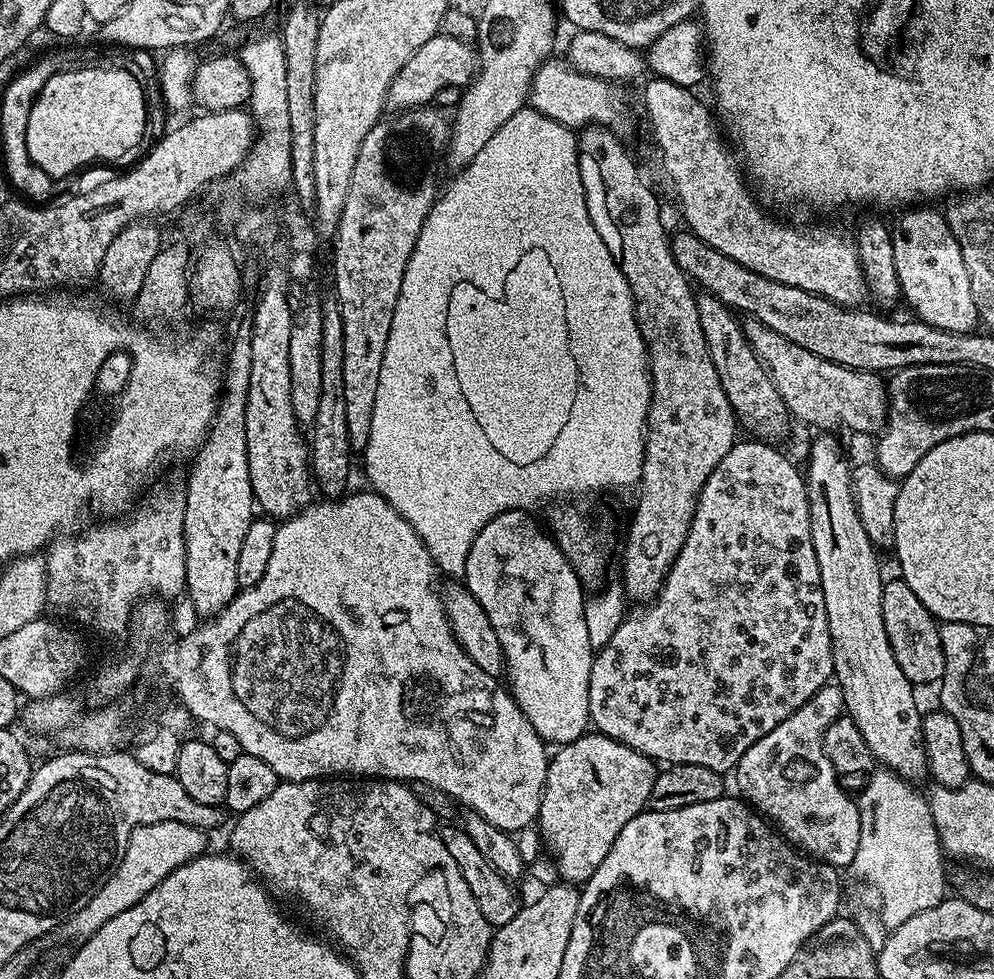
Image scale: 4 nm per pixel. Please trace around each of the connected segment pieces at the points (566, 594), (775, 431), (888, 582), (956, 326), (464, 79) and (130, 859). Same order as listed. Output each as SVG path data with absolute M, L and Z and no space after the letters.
M524 510L497 511L495 518L490 522L486 522L486 526L480 528L478 538L474 538L474 542L470 546L470 554L466 558L466 570L462 580L468 589L472 591L474 598L478 598L482 610L486 610L486 618L490 618L490 626L494 626L494 634L498 634L498 642L502 642L506 665L506 680L510 685L510 691L512 697L516 700L517 706L530 722L530 726L534 726L534 730L540 735L541 740L549 745L559 746L574 742L579 736L585 735L586 729L589 727L588 699L590 698L590 670L592 669L594 649L590 642L590 634L586 634L586 614L584 613L586 590L580 580L577 579L572 563L564 557L564 552L560 549L560 545L556 543L555 539L545 529L544 533L528 516L531 515Z
M701 291L696 298L698 306L698 322L702 322L702 334L706 334L706 346L710 350L710 358L714 358L714 370L718 370L718 382L722 382L722 390L726 390L726 398L730 402L732 412L737 421L749 428L749 433L768 442L776 439L787 430L790 415L787 406L778 390L770 380L762 362L755 356L750 342L747 340L745 325L736 321L737 313L728 308L709 292Z
M903 578L885 579L882 590L882 622L886 626L886 638L890 638L890 650L894 650L894 662L898 662L902 674L913 686L935 685L943 678L943 654L939 628L935 616L922 606L918 594L910 590Z
M912 206L897 216L900 217L896 225L891 225L890 231L894 246L894 270L898 274L903 303L908 303L916 311L913 312L915 319L938 330L975 333L978 317L974 294L970 290L970 274L966 274L966 262L962 258L958 238L954 238L950 230L947 215L941 209L939 212L936 206Z
M437 34L421 46L418 54L398 70L394 82L388 91L387 103L393 104L393 109L403 110L405 108L419 108L433 103L432 100L439 92L447 88L456 87L456 90L463 89L475 76L478 67L478 52L472 44L459 41L458 38L441 36Z
M154 822L132 829L132 833L128 835L128 845L122 854L122 862L118 862L118 866L112 871L112 877L101 886L98 894L94 894L94 898L90 898L90 902L86 902L86 906L82 906L82 910L78 910L78 914L74 914L72 919L67 921L66 929L68 928L69 934L77 936L77 941L83 942L98 930L102 930L102 926L106 926L110 918L122 914L122 910L130 910L130 906L137 904L146 893L152 892L154 886L158 886L158 882L162 882L162 878L169 876L175 868L182 866L187 860L195 860L203 855L207 849L204 847L208 844L208 836L205 829L188 826L186 822Z

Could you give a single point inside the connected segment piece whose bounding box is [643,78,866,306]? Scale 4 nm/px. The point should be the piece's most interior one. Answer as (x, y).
(705, 176)

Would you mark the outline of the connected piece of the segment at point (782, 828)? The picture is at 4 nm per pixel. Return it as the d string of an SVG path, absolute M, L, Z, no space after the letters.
M840 687L819 688L790 718L754 742L734 769L739 795L759 815L771 821L789 844L837 870L851 869L860 837L859 803L844 793L838 774L824 753L826 730L843 712Z

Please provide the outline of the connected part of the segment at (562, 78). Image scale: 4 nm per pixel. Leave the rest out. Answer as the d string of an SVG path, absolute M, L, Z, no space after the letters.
M549 58L540 65L532 79L532 89L528 92L527 103L534 110L554 118L554 122L564 124L573 130L589 126L615 129L624 120L628 104L624 101L623 87L590 74L574 70L563 59Z

